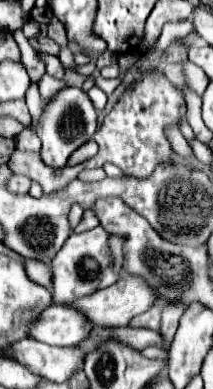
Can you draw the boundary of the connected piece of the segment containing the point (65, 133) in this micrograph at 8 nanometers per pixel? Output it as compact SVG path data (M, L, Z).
M66 87L62 89L46 107L42 115L42 127L38 131L38 137L42 139L42 159L48 167L62 167L66 165L72 151L76 151L82 143L90 141L94 131L98 127L98 115L96 109L86 93L78 87Z

